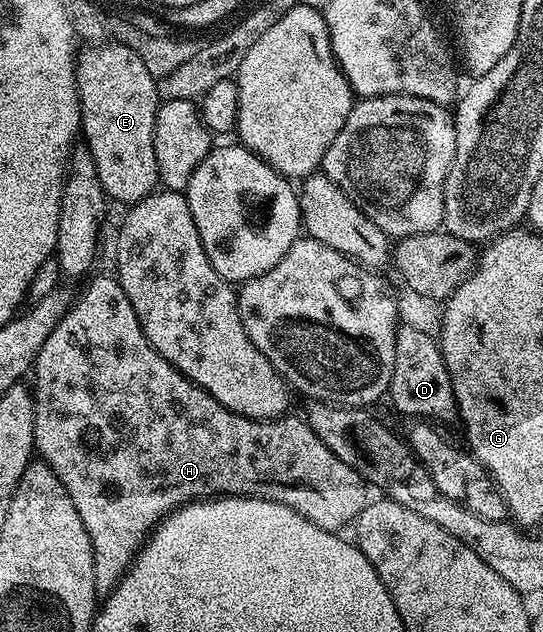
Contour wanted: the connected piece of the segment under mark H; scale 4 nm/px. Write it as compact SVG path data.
M112 274L101 275L98 279L90 278L82 295L73 300L69 312L59 321L59 325L43 341L43 349L39 349L39 357L35 364L37 387L32 392L34 399L34 448L40 462L46 463L59 477L63 489L75 501L75 509L79 509L79 517L83 517L83 529L87 529L87 537L91 537L93 550L93 568L95 569L95 585L98 596L104 597L117 586L117 582L129 572L133 566L137 552L145 546L145 540L153 534L154 527L160 524L166 515L176 511L185 503L209 501L214 497L239 495L247 499L266 499L269 503L287 505L295 513L299 513L307 521L319 525L319 529L334 533L344 532L344 527L356 520L357 514L363 510L367 502L367 484L352 467L339 461L323 441L310 429L304 418L289 419L248 419L215 401L211 393L207 393L199 385L195 385L179 369L175 369L147 341L143 329L139 325L139 317L135 317L135 309L131 309L131 301L127 301L127 293L123 293L121 282Z

